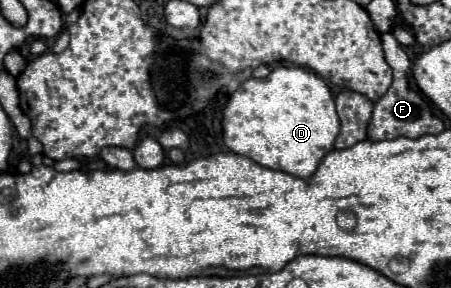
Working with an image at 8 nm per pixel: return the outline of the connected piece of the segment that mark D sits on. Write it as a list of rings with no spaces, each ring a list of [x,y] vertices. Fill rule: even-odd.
[[[277,66],[267,78],[249,78],[245,80],[227,100],[221,116],[223,142],[225,146],[241,156],[251,158],[259,166],[281,170],[297,178],[309,178],[321,158],[333,150],[335,136],[339,134],[339,118],[335,112],[335,102],[325,80],[305,68],[297,66]]]

